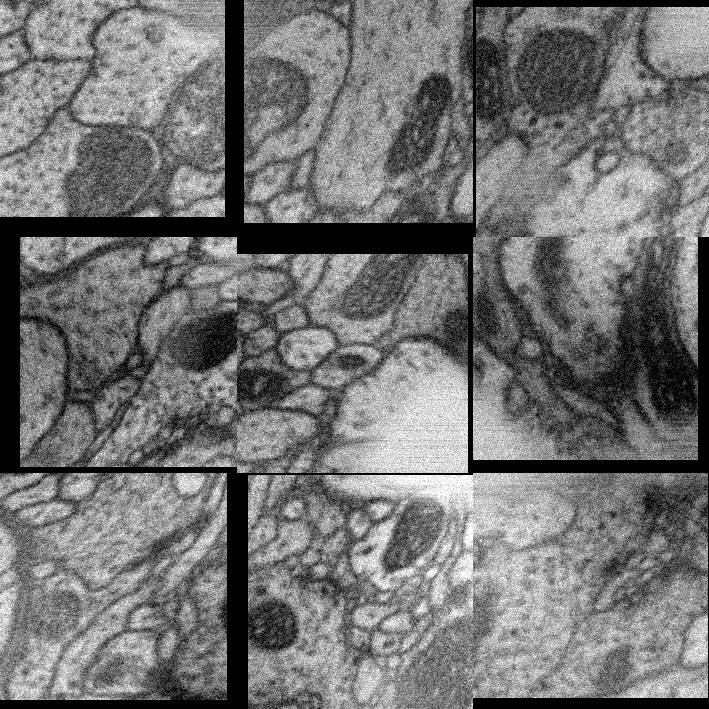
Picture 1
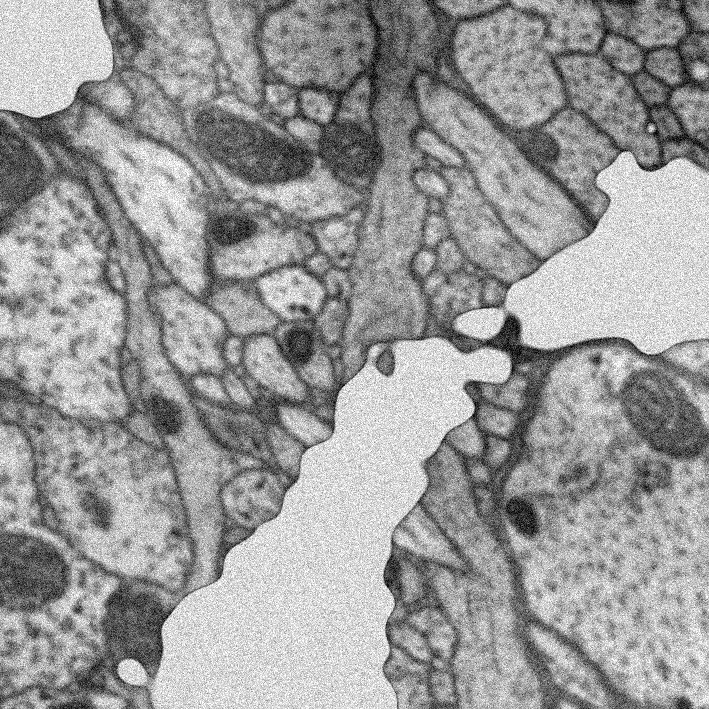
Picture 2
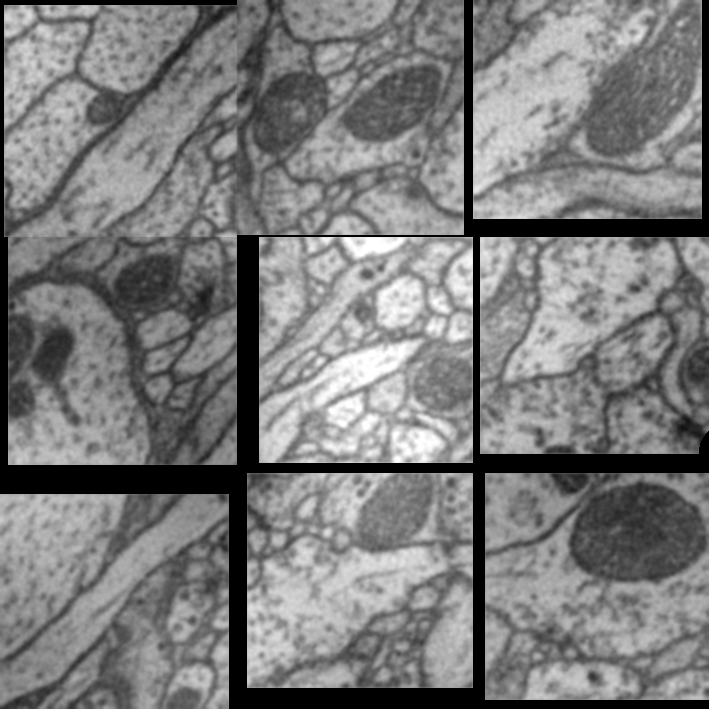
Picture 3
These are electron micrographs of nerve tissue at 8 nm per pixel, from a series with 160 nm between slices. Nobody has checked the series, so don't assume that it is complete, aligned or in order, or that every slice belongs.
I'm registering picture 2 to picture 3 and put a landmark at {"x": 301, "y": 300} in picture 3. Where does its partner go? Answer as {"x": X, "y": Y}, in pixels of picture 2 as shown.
{"x": 356, "y": 353}

